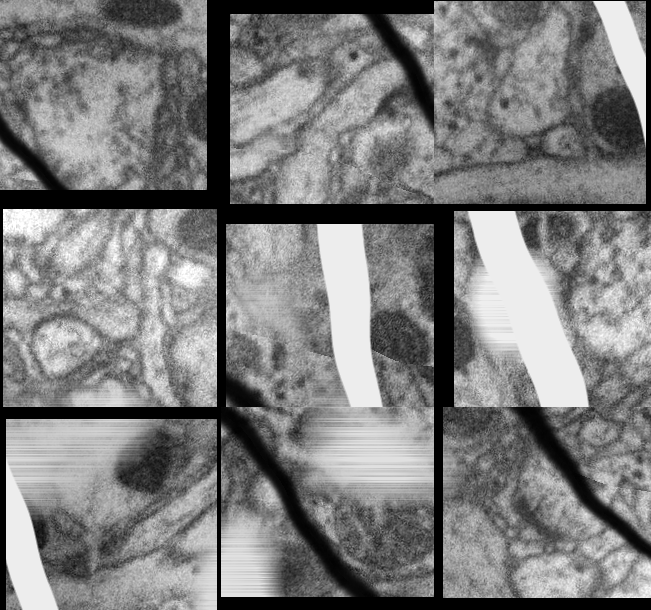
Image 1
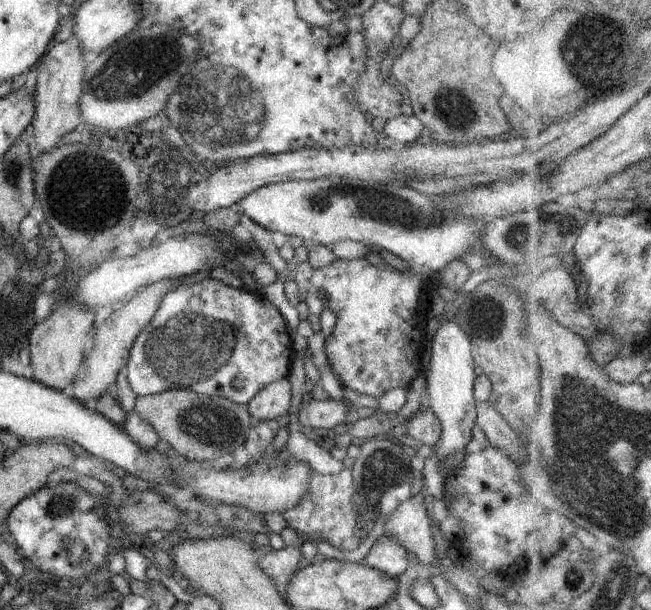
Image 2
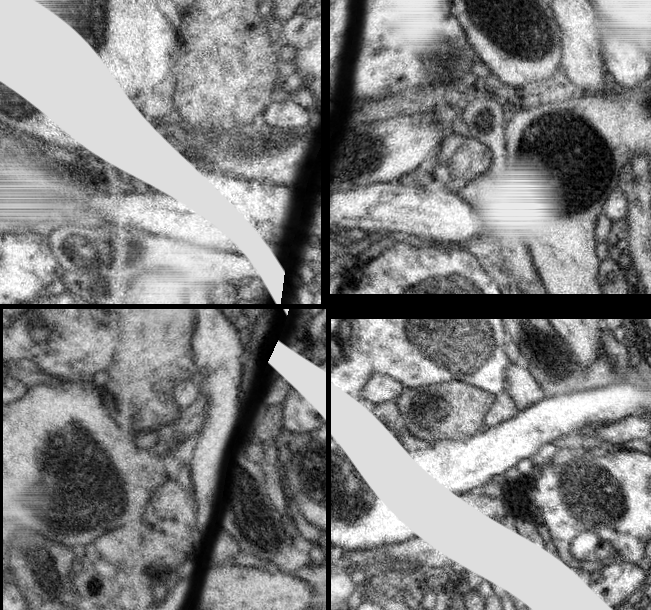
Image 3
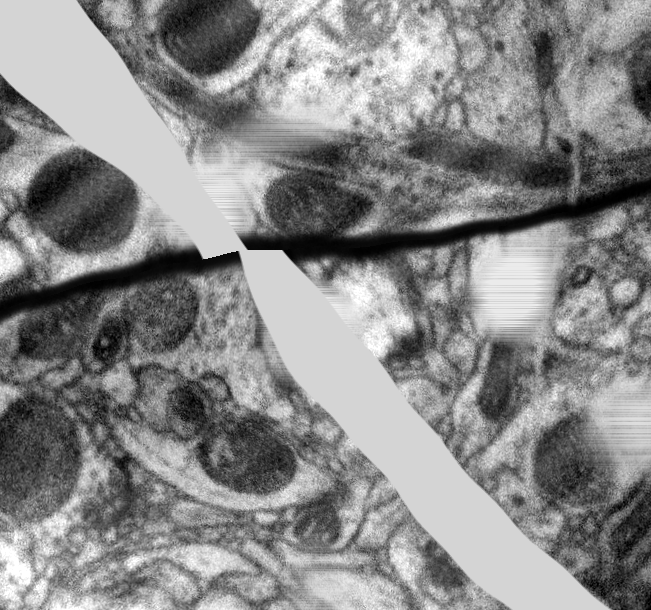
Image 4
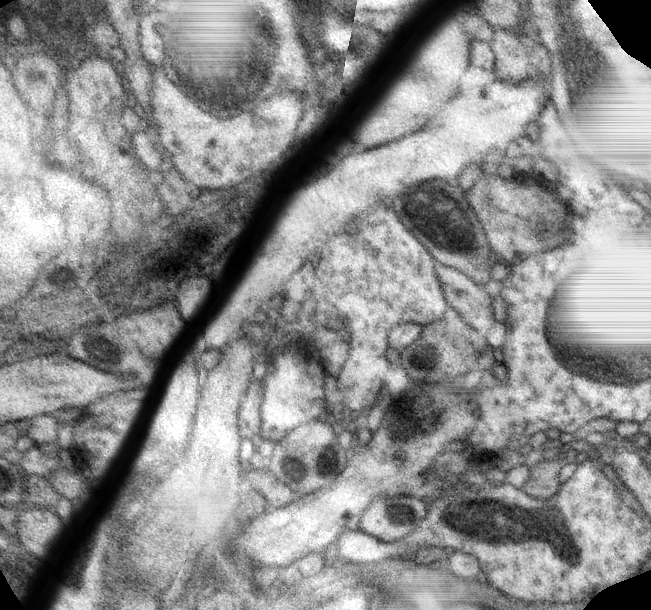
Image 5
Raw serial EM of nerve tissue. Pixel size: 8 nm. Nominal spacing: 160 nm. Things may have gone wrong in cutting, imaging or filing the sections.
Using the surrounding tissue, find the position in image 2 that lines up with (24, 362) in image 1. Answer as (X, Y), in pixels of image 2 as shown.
(7, 556)

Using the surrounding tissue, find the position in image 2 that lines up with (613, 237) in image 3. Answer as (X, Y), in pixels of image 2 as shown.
(36, 255)

